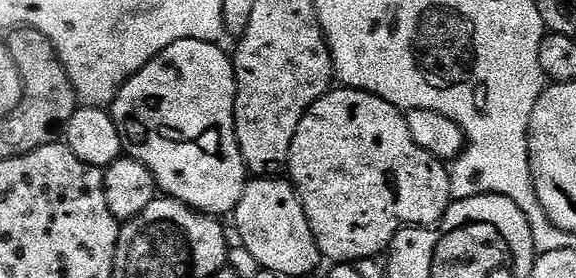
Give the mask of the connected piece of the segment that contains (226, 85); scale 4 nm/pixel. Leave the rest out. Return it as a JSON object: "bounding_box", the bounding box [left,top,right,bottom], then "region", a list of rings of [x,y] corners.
{"bounding_box":[109,40,249,217],"region":[[[179,40],[175,44],[169,45],[156,59],[149,61],[149,65],[145,65],[145,69],[138,71],[120,89],[114,103],[109,108],[117,125],[117,133],[121,133],[124,152],[149,169],[149,173],[155,179],[156,188],[164,196],[173,198],[178,203],[184,203],[186,207],[192,207],[194,211],[201,211],[205,215],[216,217],[230,216],[234,212],[243,196],[243,188],[249,182],[249,172],[246,165],[243,164],[241,149],[237,145],[237,133],[235,132],[235,64],[232,56],[228,52],[226,55],[221,47],[218,42],[210,43],[203,40]]]}

